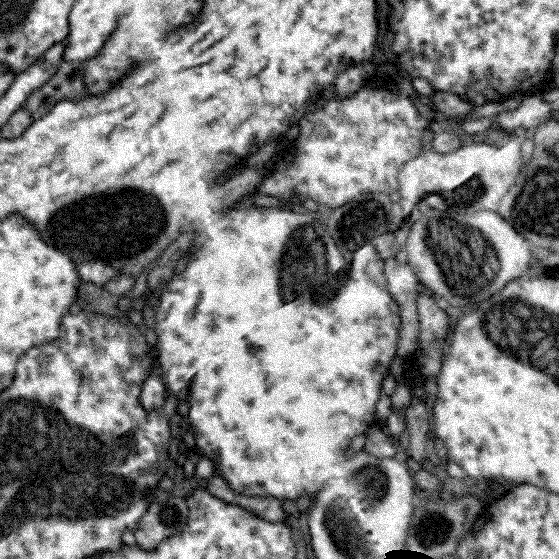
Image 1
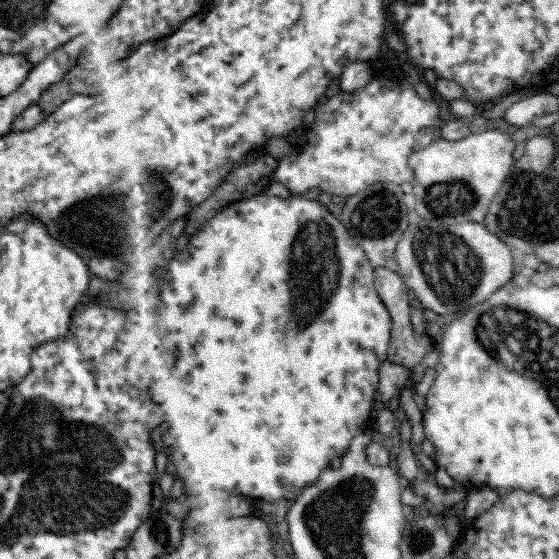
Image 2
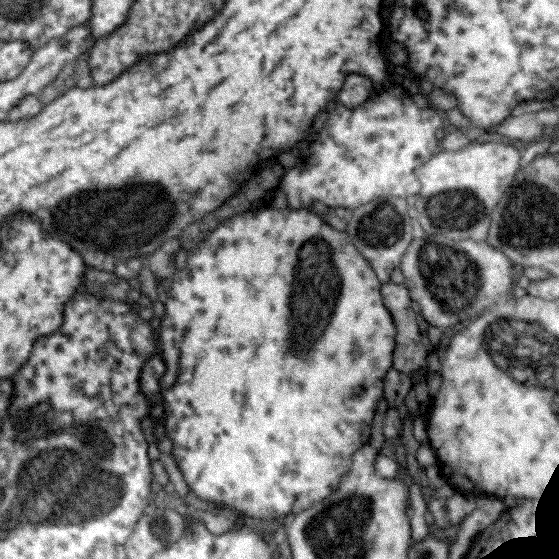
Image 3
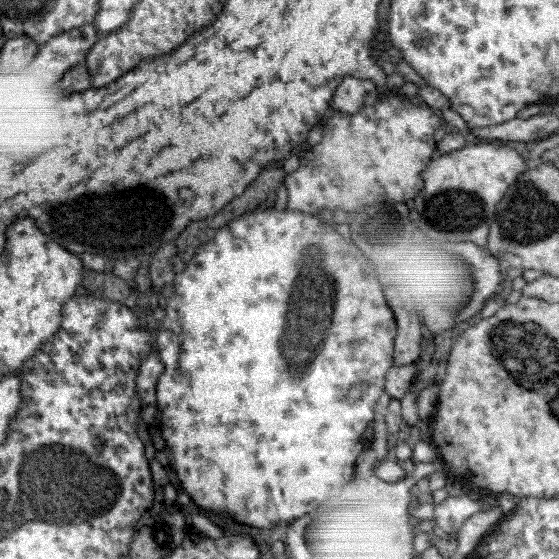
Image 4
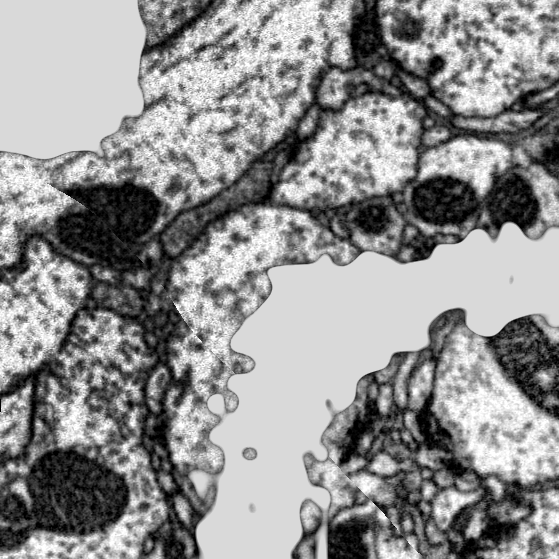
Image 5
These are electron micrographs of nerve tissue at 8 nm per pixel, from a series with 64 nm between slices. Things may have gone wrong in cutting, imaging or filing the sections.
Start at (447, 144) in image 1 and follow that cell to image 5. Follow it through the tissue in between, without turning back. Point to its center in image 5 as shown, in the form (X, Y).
(437, 135)

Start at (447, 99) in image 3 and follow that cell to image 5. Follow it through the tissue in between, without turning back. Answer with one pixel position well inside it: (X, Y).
(419, 89)

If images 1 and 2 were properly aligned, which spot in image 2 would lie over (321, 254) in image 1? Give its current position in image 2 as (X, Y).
(332, 241)

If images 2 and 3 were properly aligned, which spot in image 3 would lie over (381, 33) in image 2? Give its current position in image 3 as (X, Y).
(384, 43)

